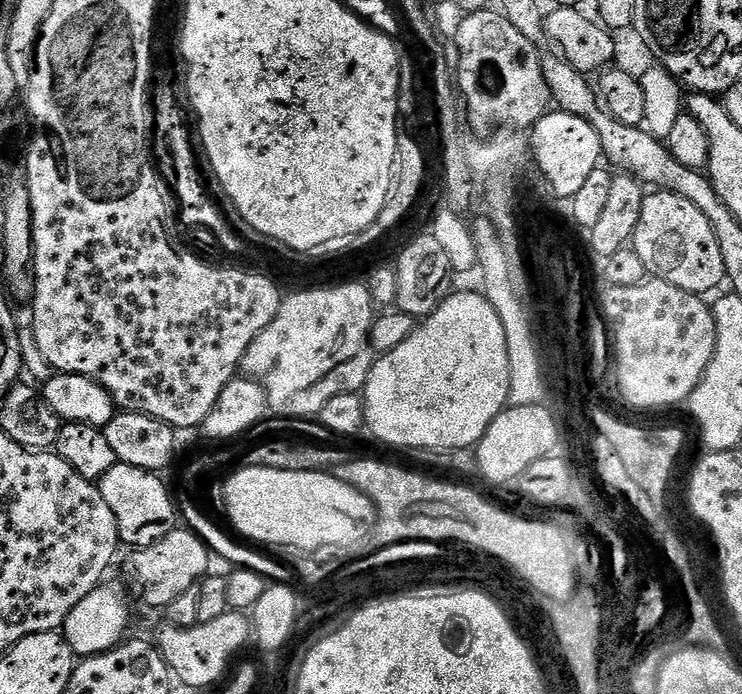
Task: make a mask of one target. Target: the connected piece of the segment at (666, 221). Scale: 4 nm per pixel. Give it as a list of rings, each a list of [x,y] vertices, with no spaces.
[[[652,190],[645,195],[631,247],[635,248],[638,258],[642,258],[648,273],[657,280],[670,282],[670,286],[709,294],[715,293],[720,283],[725,283],[722,250],[706,214],[702,214],[694,202],[673,192]]]

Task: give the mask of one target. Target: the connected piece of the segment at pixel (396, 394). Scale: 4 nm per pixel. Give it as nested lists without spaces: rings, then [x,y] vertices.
[[[479,291],[454,292],[445,295],[444,301],[417,323],[402,346],[394,346],[372,365],[362,393],[364,422],[367,431],[384,444],[423,450],[468,450],[480,443],[490,422],[509,407],[511,366],[502,320]]]

